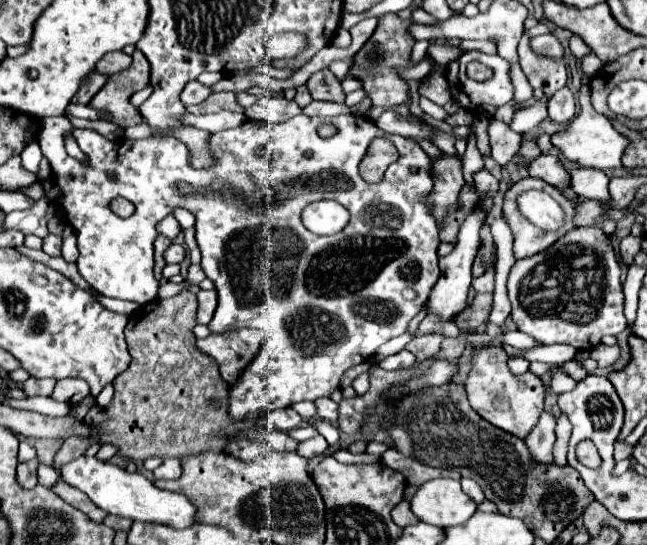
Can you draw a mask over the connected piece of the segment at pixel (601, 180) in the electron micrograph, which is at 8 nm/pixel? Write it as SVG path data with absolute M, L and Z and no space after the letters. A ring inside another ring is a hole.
M571 168L571 188L577 196L599 200L603 204L603 214L607 216L611 210L611 196L609 196L609 178L601 170L589 170L589 168Z

